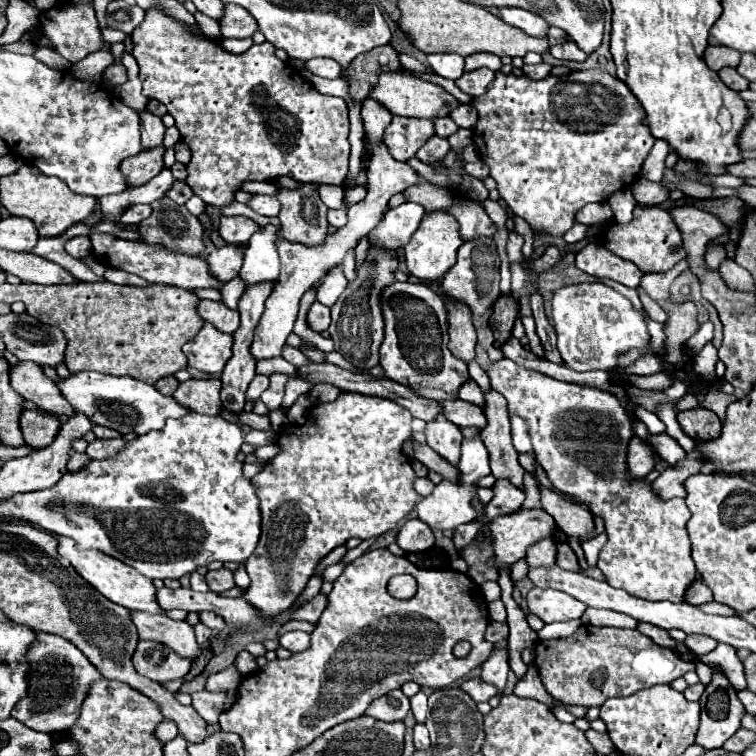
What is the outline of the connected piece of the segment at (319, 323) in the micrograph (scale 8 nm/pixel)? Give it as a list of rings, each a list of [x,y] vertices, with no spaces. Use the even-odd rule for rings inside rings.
[[[316,300],[308,311],[307,323],[319,333],[328,330],[331,323],[330,309]]]

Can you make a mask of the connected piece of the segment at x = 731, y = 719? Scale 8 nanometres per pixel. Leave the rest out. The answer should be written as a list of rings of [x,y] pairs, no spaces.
[[[713,671],[713,681],[705,687],[701,703],[701,725],[695,743],[705,751],[719,749],[741,727],[743,703],[721,671]]]

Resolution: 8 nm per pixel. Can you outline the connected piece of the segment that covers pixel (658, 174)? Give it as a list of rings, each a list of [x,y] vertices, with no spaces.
[[[655,141],[651,153],[647,155],[643,167],[641,167],[641,177],[661,183],[663,181],[663,173],[665,173],[665,157],[669,153],[669,145],[665,145],[665,141]]]

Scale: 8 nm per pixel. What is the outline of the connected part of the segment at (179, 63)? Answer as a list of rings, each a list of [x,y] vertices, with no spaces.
[[[149,9],[145,21],[131,33],[133,39],[133,55],[139,63],[139,77],[143,81],[143,95],[147,99],[157,99],[161,103],[167,105],[169,115],[173,115],[175,119],[175,127],[181,133],[181,141],[189,145],[191,149],[191,161],[187,165],[187,185],[191,187],[191,191],[201,197],[207,205],[221,209],[227,207],[235,201],[235,193],[241,189],[241,185],[245,181],[275,181],[277,177],[291,177],[299,183],[329,183],[329,185],[341,185],[345,175],[347,175],[347,163],[349,163],[349,109],[345,99],[341,97],[333,97],[333,95],[321,95],[311,81],[307,81],[299,69],[279,61],[275,57],[275,47],[269,45],[267,41],[261,45],[253,45],[249,51],[241,53],[241,55],[233,55],[229,51],[225,51],[221,47],[219,41],[211,41],[211,39],[201,39],[195,37],[187,25],[163,15],[157,9]]]

